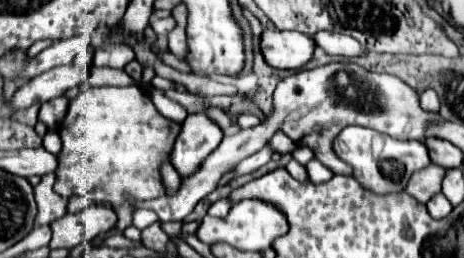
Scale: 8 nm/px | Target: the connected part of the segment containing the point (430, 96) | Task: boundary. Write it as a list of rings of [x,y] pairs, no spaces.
[[[425,90],[421,94],[421,108],[427,112],[439,112],[439,96],[435,90]]]

